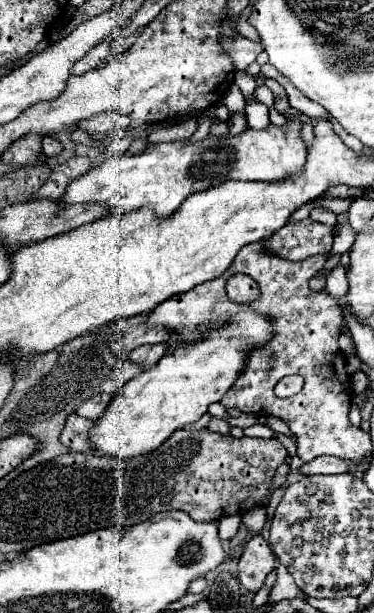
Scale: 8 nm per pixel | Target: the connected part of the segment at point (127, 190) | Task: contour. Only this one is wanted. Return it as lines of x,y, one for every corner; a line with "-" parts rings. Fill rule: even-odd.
290,117
284,125
268,125
266,129
252,129
248,127
246,131
242,131
240,135
226,135
226,137
204,137
200,141
168,141
168,143
148,143
146,149
138,155
132,153
122,153
116,157
110,157
106,163
102,163
100,167
94,167
92,171
88,171
86,175
74,179
68,189
66,195
62,197
64,203
102,203
106,207
112,209
112,213
128,213
128,211
136,211
144,205
154,205
156,213
160,217
168,217
172,215
182,201
198,191
216,187
224,181
230,179
242,179
242,181
280,181
292,173
298,173
304,169
306,163
306,147
300,139
300,129
302,129
302,121
300,117

